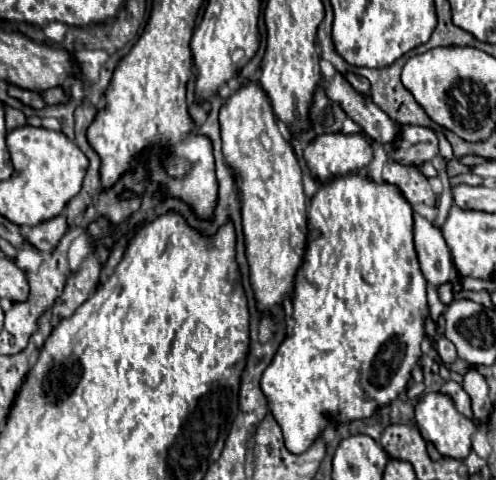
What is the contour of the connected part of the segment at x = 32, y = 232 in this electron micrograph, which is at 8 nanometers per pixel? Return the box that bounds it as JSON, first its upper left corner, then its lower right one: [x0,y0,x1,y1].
[27,215,69,255]

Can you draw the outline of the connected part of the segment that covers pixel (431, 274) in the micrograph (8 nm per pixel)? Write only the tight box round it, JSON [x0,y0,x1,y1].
[413,211,451,285]

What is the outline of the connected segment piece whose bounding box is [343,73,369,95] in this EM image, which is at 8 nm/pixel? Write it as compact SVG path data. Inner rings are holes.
M345 73L343 77L347 77L349 85L351 85L355 91L359 91L359 93L363 93L363 95L367 95L367 93L369 93L369 81L367 81L365 77L355 75L355 73Z

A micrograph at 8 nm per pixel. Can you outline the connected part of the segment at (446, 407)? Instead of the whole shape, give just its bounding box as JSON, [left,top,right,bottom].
[415,393,477,459]

